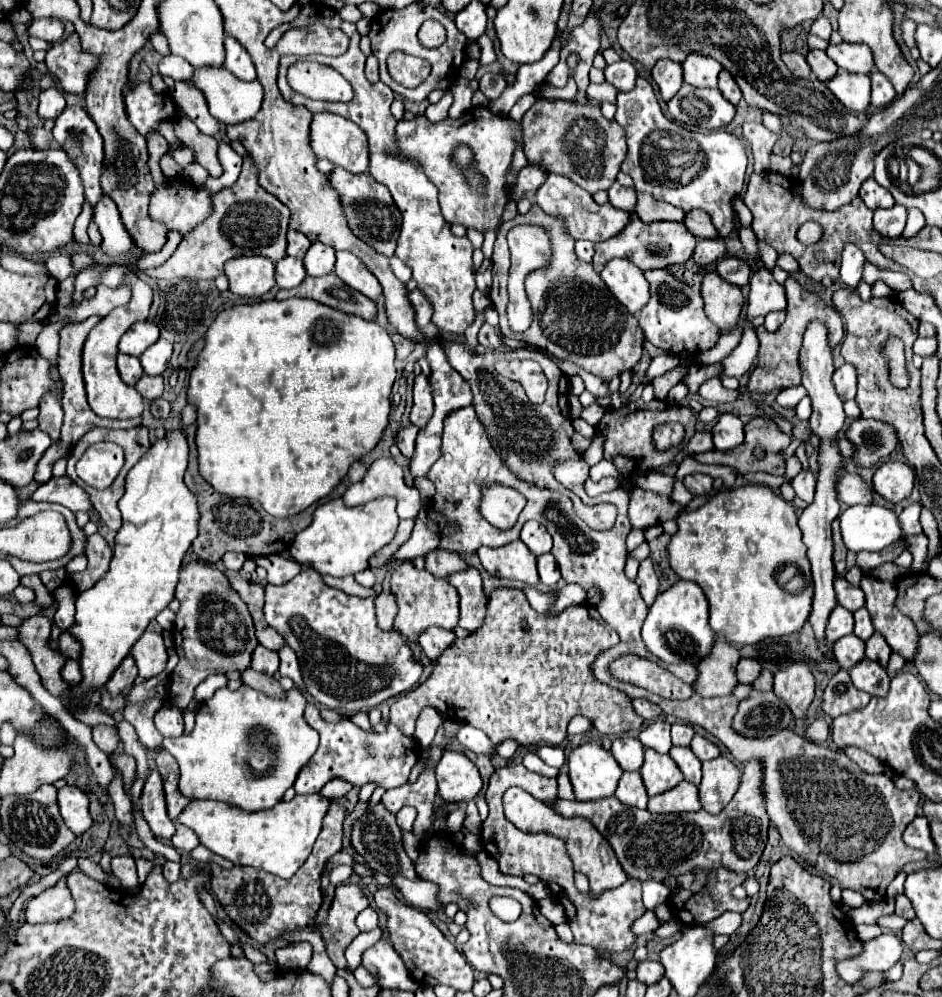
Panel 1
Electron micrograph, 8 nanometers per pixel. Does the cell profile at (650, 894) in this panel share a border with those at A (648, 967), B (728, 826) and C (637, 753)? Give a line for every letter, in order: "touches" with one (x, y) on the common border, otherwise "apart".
A: apart
B: touches (653, 880)
C: apart

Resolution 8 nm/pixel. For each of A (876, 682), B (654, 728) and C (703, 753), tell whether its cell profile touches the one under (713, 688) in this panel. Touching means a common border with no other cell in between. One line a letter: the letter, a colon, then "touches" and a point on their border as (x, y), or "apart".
A: apart
B: apart
C: apart

